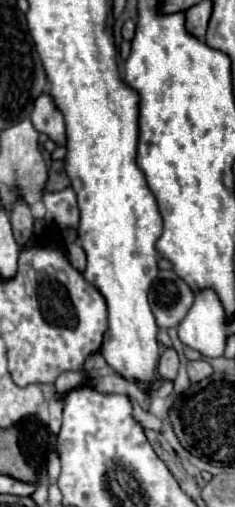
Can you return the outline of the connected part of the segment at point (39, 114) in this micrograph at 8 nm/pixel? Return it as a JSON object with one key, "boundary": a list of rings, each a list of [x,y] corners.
{"boundary":[[[45,92],[35,100],[31,122],[39,132],[45,132],[53,142],[57,142],[59,146],[65,146],[63,114],[55,106],[55,100],[51,98],[51,94]]]}

